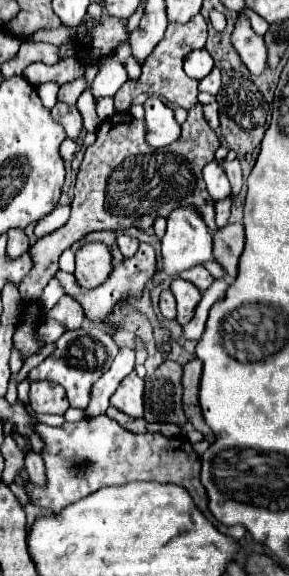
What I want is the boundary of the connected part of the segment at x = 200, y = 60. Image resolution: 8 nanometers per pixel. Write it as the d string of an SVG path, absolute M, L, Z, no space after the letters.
M195 50L195 52L187 54L183 68L185 68L187 76L191 76L195 80L203 80L213 70L213 58L207 50Z

